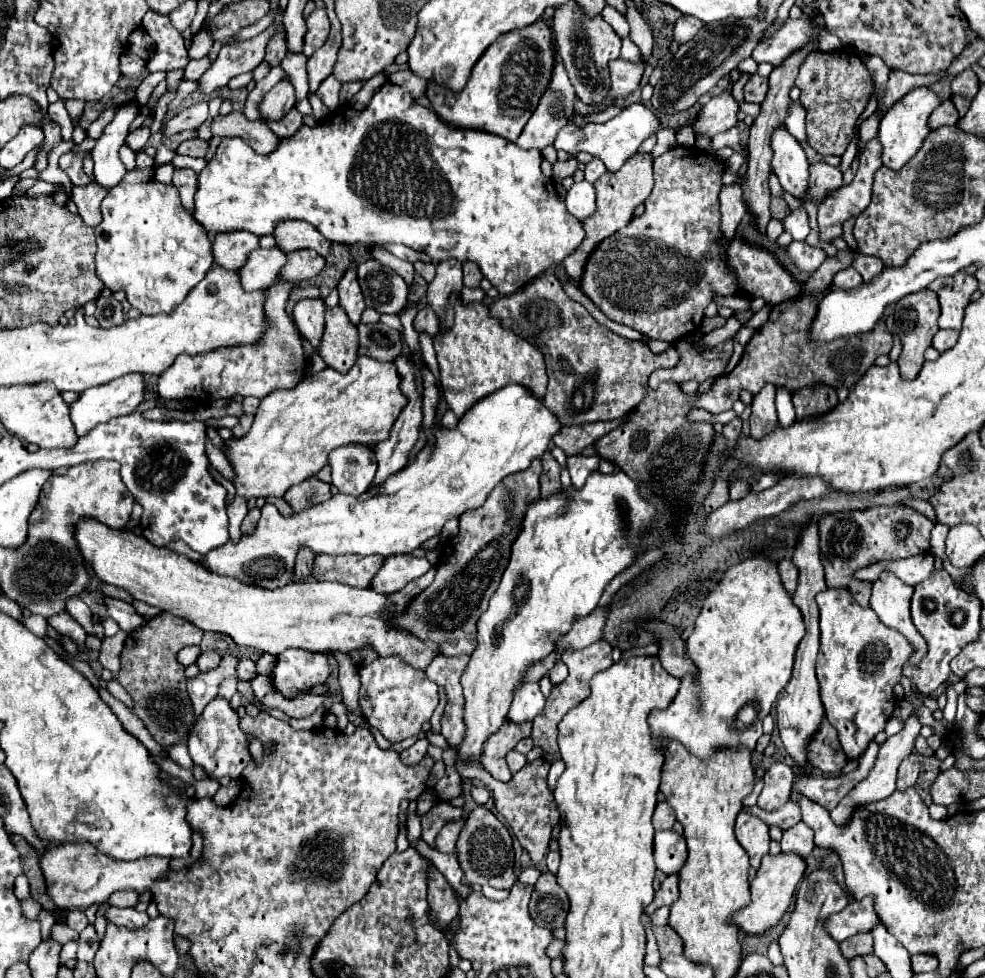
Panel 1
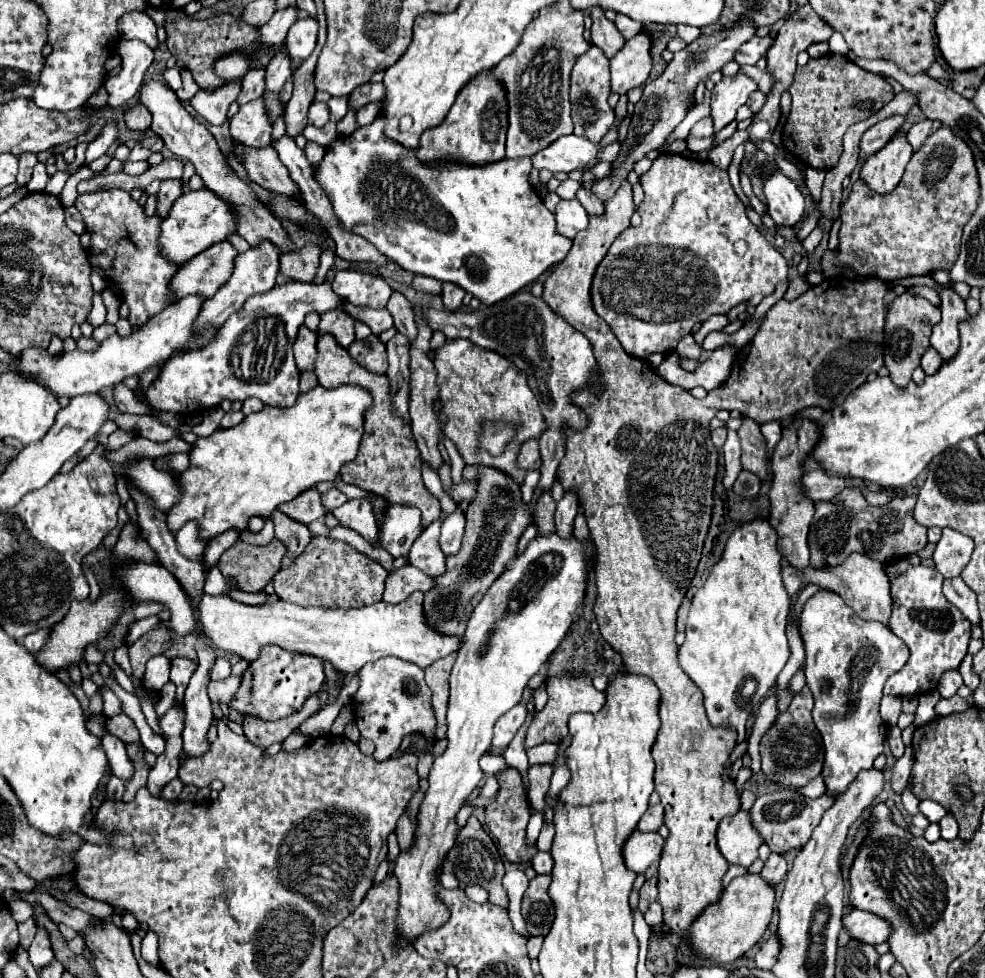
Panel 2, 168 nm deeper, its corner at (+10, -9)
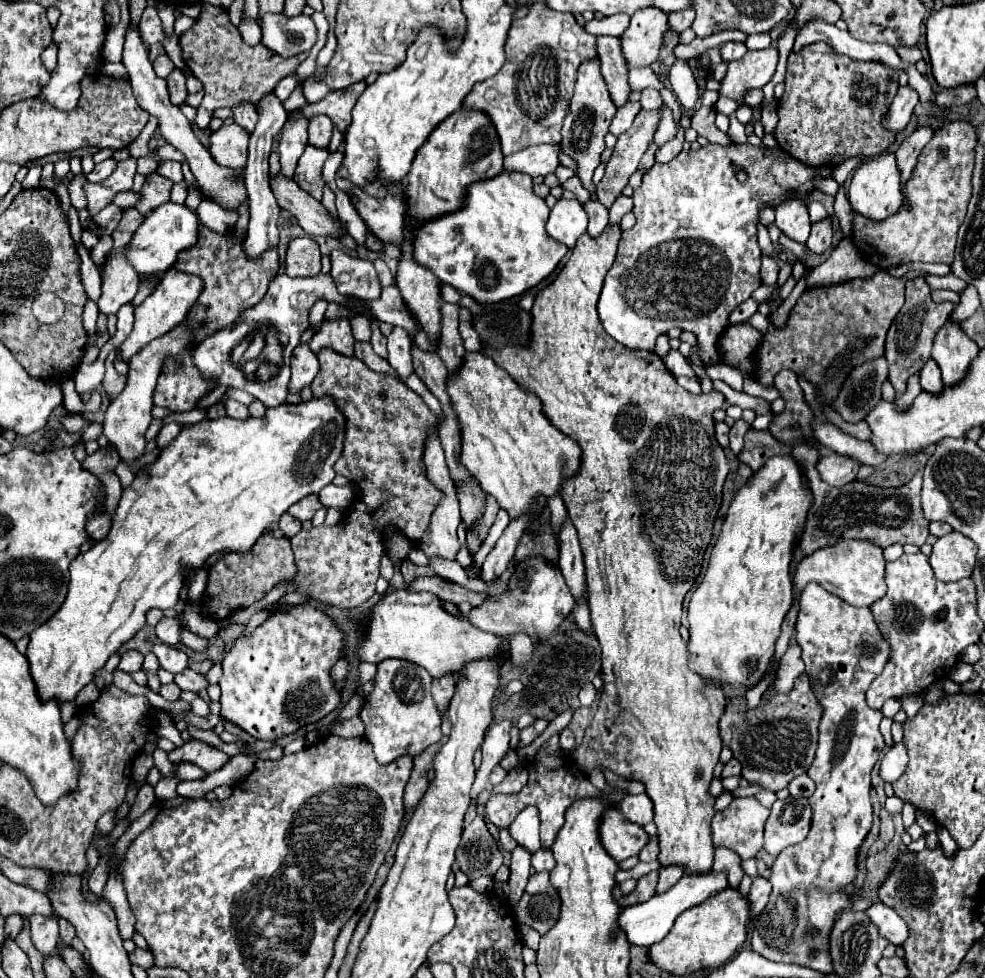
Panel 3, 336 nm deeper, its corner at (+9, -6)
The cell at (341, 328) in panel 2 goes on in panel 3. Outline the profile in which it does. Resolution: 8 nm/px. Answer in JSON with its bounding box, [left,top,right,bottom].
[309,320,355,356]

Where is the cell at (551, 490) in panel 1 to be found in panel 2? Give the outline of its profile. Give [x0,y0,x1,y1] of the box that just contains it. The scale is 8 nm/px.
[534,491,556,535]

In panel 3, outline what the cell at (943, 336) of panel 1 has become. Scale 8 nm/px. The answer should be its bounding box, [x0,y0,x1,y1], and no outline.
[919,360,943,394]

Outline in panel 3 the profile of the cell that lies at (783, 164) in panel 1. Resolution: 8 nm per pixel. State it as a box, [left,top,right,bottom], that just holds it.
[775,200,811,244]

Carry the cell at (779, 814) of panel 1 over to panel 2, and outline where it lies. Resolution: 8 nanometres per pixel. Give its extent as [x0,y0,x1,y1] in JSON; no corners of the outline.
[750,787,836,853]

